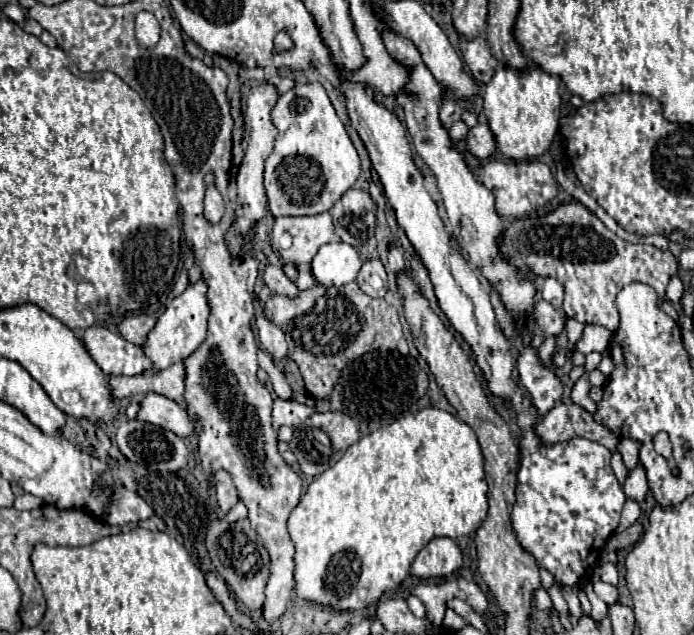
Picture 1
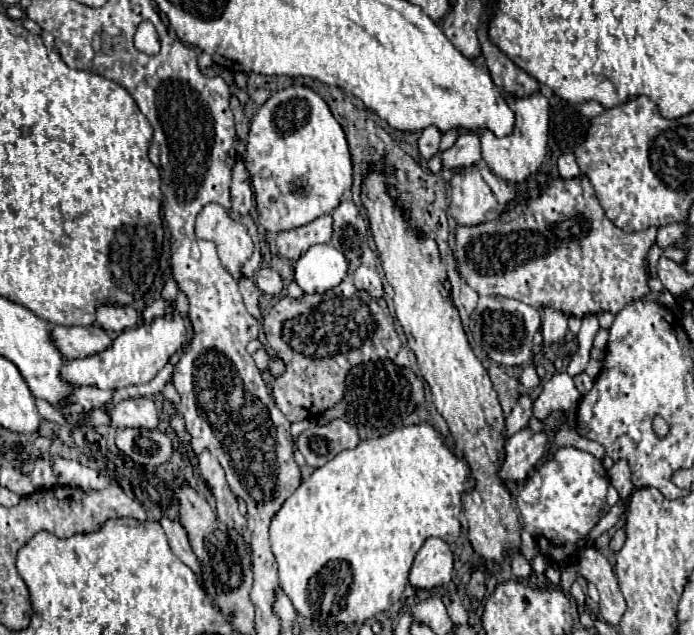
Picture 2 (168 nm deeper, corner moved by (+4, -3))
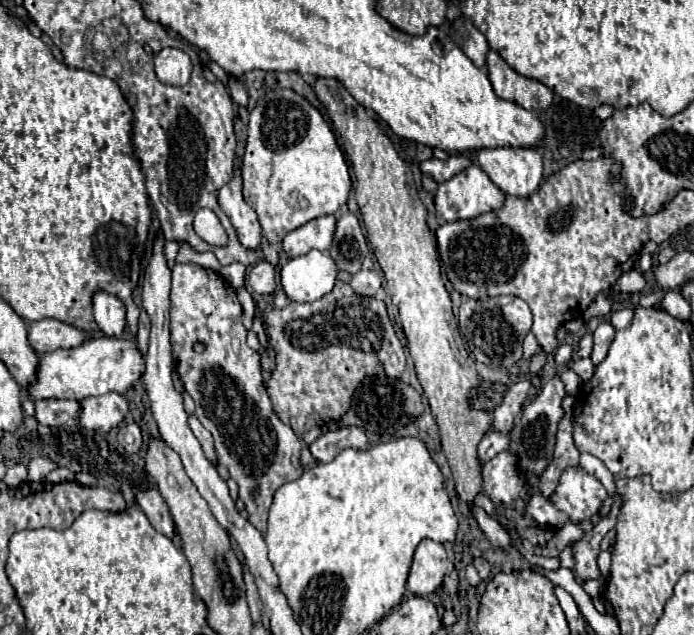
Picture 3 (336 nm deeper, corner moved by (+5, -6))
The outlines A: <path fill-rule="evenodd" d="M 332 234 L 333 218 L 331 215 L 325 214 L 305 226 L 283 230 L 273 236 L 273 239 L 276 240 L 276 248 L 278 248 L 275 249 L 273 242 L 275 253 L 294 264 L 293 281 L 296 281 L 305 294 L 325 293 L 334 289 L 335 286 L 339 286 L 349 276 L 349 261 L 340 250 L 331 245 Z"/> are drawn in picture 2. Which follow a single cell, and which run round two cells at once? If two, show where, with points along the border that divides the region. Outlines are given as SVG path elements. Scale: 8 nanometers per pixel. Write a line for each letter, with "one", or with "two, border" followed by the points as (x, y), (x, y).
A: two, border (330, 243), (315, 243), (294, 264)

